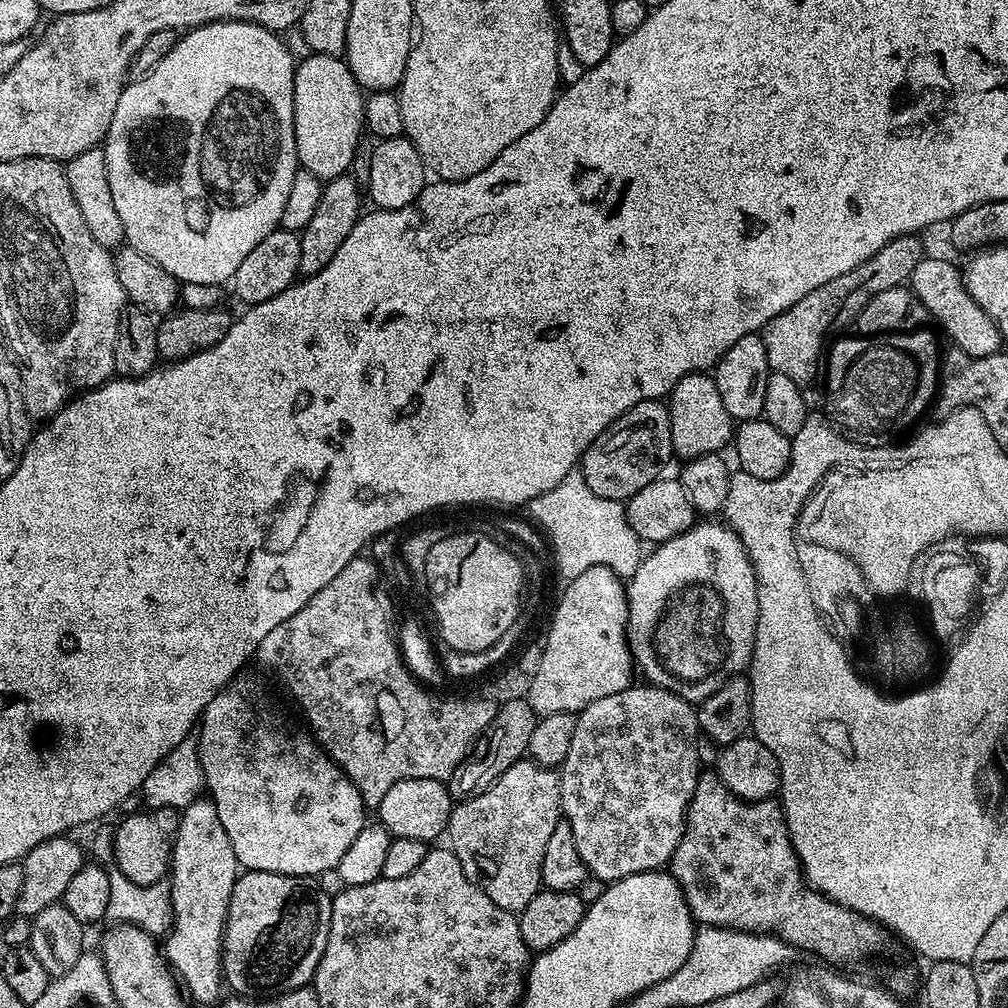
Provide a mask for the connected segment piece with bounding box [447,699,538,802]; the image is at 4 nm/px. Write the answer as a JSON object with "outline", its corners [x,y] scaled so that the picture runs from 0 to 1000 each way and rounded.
{"outline":[[[523,693],[497,697],[486,720],[479,730],[473,733],[472,741],[454,760],[454,764],[450,764],[448,773],[443,775],[444,786],[449,795],[465,794],[478,788],[495,770],[506,764],[506,760],[521,753],[526,740],[526,728],[530,728],[533,713],[532,705],[524,698]]]}

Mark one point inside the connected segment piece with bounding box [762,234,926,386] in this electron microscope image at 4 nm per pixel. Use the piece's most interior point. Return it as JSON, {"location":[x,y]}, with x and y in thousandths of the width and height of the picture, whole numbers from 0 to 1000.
{"location":[788,337]}

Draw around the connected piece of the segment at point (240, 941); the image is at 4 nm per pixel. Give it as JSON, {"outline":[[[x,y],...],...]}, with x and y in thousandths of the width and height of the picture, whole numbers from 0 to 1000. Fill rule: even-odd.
{"outline":[[[239,864],[232,875],[232,883],[228,887],[226,910],[222,916],[222,943],[220,945],[220,972],[223,977],[230,979],[229,983],[235,988],[254,990],[259,987],[261,980],[271,980],[274,986],[291,984],[293,980],[304,980],[311,975],[313,959],[319,950],[319,942],[323,942],[323,931],[327,927],[327,907],[329,906],[329,890],[324,889],[316,876],[309,869],[285,869],[271,865]]]}

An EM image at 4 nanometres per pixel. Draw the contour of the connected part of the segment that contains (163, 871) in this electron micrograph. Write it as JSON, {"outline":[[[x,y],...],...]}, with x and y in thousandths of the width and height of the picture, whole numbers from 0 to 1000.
{"outline":[[[152,802],[127,810],[119,818],[114,818],[111,830],[113,856],[137,879],[160,876],[168,868],[171,851],[171,834],[175,832],[175,821],[179,811],[174,802]]]}

